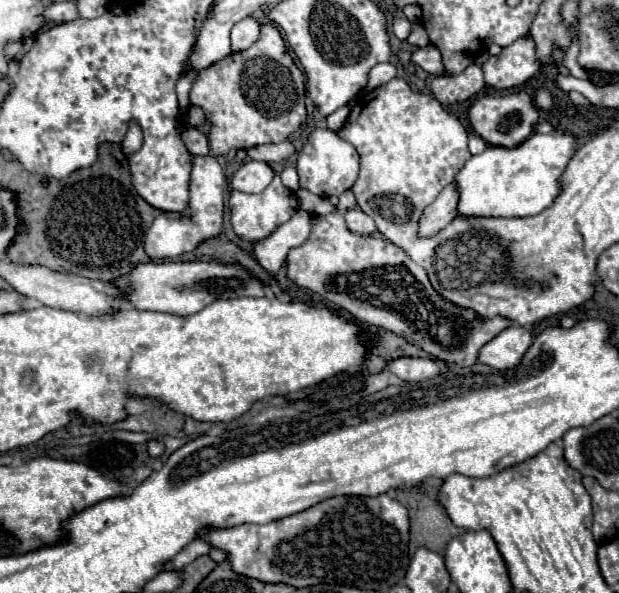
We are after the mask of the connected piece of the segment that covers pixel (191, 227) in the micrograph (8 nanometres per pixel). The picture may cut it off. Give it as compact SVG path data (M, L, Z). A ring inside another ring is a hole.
M196 156L194 158L194 168L192 168L192 178L190 178L190 206L186 214L190 216L190 224L182 222L168 222L166 216L158 216L150 230L146 232L146 254L150 258L176 258L184 252L192 252L200 242L210 240L222 232L222 212L224 212L224 190L226 190L226 174L222 166L216 162L214 156Z

